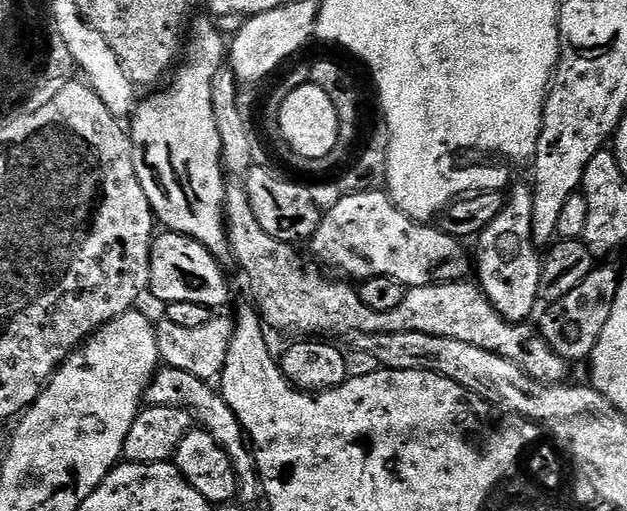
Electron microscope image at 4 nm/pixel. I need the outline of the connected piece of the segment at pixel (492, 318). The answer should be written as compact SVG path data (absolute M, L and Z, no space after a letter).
M233 182L225 190L225 218L227 221L227 231L229 233L229 249L232 257L237 258L242 270L249 275L249 280L253 283L253 292L257 295L255 308L263 317L264 323L270 329L290 328L297 334L312 334L317 338L337 338L333 336L366 336L367 334L399 334L400 332L418 332L419 334L435 334L439 338L456 338L459 342L471 342L471 346L480 346L483 350L491 350L519 366L540 384L563 384L570 379L570 361L565 360L541 336L536 327L532 328L532 323L512 324L507 322L487 302L487 298L481 292L480 287L473 282L454 282L452 284L432 284L431 286L419 286L410 288L405 293L403 302L395 306L395 310L371 310L371 306L363 303L363 298L359 298L357 288L348 279L336 278L332 280L316 263L308 264L303 257L297 253L298 249L294 245L283 242L279 238L271 238L263 226L255 218L255 210L251 210L249 195L245 192L240 183Z

